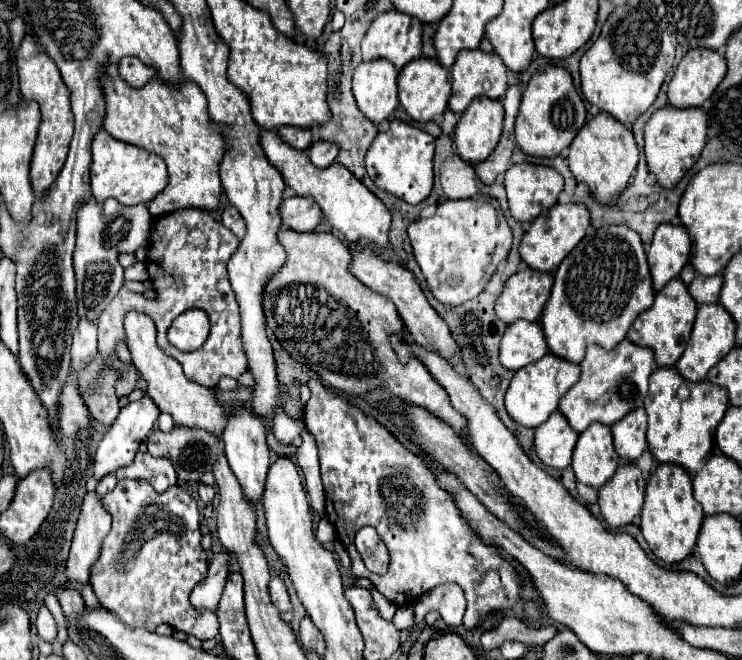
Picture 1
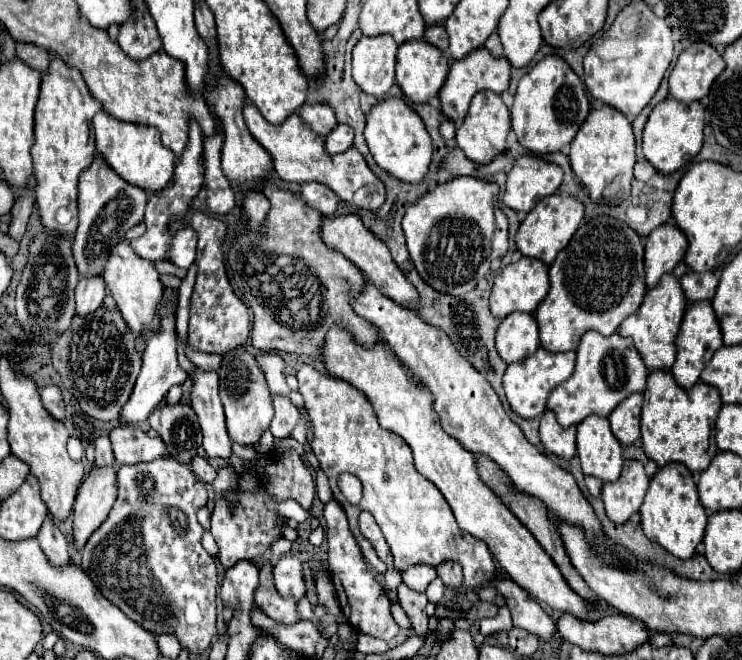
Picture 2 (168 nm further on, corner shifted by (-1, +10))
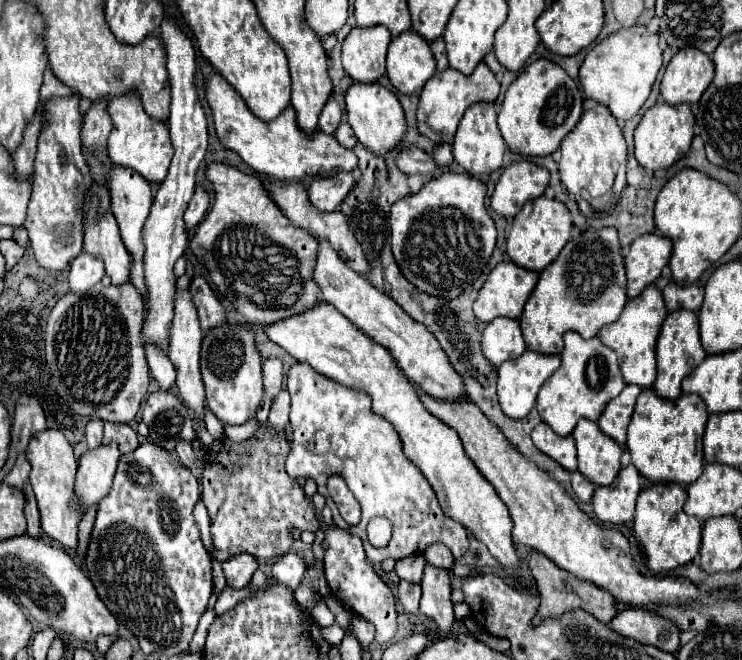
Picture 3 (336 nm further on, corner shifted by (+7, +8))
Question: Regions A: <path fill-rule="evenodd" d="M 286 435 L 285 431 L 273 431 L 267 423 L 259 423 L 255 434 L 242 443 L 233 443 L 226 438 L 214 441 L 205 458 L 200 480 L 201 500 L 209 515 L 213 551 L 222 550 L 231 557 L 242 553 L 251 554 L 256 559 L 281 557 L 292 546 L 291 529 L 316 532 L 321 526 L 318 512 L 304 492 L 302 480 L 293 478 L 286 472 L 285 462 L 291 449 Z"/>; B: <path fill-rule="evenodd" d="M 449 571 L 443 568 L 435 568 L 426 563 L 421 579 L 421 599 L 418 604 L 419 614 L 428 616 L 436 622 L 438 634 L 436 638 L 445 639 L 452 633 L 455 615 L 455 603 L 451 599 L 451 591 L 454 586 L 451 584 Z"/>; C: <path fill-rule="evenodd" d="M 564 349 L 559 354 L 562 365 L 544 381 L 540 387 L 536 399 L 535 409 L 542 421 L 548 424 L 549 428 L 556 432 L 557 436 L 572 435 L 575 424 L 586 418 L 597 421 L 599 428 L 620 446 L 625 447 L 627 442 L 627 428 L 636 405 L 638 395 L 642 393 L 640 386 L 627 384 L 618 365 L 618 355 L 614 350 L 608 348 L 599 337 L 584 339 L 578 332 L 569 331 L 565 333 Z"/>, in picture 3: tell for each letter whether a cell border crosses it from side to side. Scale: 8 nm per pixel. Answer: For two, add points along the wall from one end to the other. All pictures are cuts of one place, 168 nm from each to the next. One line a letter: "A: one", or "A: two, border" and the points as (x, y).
A: one
B: one
C: two, border (627, 384), (603, 408), (597, 420)

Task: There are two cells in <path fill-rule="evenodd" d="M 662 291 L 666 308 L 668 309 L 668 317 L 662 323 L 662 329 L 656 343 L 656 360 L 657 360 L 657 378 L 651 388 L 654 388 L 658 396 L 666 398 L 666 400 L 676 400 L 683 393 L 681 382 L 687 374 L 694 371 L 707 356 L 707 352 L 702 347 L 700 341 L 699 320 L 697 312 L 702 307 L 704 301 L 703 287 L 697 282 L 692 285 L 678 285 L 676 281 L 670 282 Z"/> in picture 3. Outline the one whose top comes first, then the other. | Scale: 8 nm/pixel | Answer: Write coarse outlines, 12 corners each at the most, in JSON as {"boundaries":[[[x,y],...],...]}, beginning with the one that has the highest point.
{"boundaries":[[[672,281],[661,291],[668,311],[697,313],[704,301],[698,282]],[[669,311],[651,388],[666,400],[707,356],[697,313]]]}

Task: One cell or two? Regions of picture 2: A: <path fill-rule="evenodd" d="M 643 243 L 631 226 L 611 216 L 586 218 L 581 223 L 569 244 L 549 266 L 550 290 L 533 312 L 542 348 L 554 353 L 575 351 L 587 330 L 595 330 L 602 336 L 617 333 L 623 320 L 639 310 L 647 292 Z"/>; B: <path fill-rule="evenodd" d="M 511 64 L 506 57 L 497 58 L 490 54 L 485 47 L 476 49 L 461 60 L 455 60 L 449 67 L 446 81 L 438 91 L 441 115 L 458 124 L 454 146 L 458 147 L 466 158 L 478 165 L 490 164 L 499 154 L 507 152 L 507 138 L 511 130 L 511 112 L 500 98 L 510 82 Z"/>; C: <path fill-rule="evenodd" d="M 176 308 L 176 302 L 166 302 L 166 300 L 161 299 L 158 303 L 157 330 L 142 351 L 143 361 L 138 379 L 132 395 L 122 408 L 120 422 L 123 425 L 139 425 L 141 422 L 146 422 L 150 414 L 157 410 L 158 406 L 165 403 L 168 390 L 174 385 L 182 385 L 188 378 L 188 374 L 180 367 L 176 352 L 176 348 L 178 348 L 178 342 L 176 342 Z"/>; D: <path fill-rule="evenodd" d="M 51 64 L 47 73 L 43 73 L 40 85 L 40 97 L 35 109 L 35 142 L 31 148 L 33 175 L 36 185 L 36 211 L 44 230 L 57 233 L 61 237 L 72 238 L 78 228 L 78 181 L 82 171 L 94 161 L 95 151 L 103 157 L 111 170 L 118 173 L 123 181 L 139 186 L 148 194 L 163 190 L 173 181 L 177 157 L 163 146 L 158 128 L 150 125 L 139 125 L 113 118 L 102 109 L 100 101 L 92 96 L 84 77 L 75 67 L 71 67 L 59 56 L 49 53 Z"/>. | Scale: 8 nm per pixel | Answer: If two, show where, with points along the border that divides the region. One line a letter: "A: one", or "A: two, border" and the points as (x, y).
A: one
B: two, border (499, 95), (490, 90), (479, 91), (471, 99), (463, 119), (458, 124)
C: one
D: two, border (101, 109), (92, 119), (95, 150)

